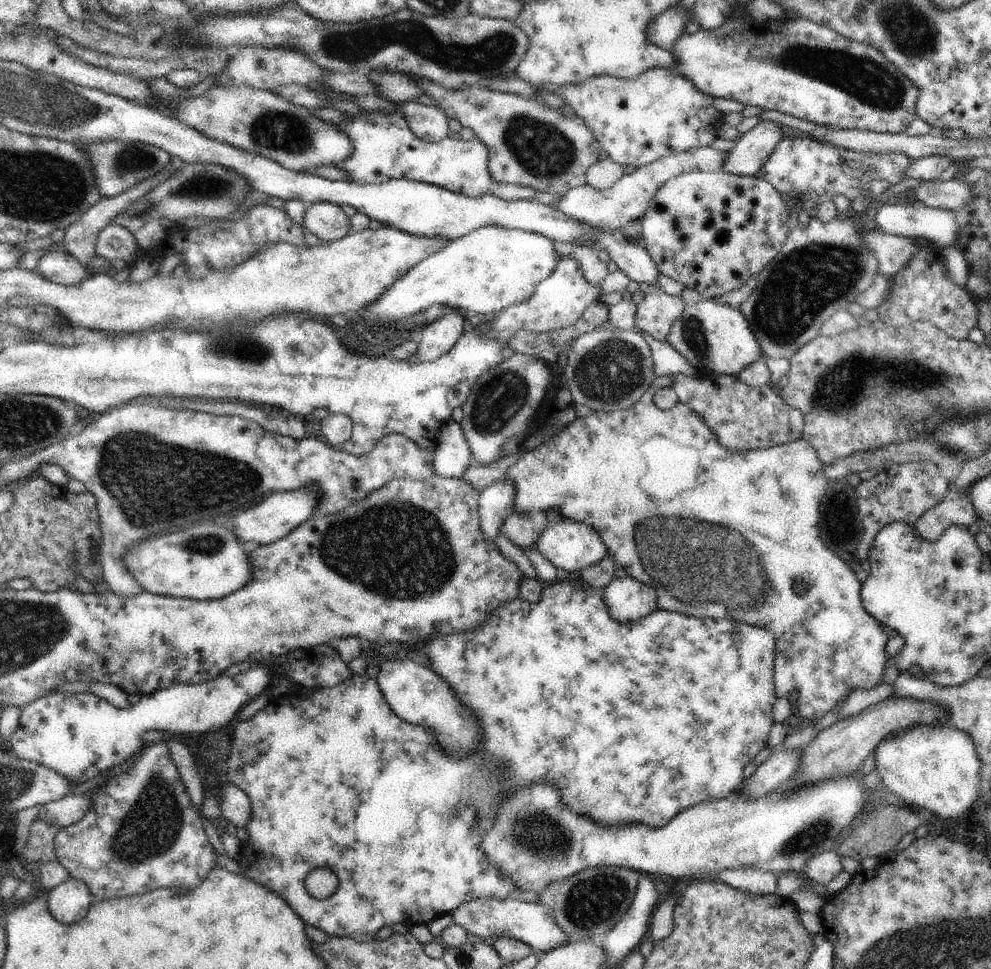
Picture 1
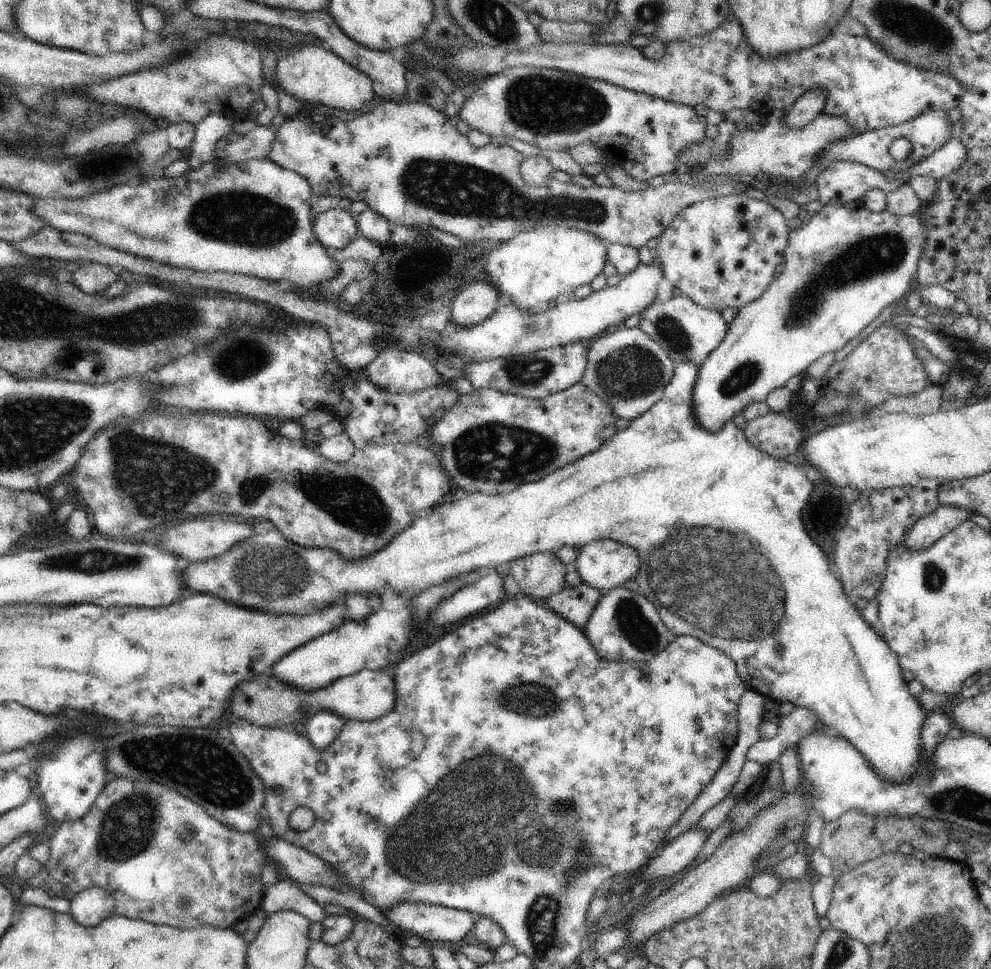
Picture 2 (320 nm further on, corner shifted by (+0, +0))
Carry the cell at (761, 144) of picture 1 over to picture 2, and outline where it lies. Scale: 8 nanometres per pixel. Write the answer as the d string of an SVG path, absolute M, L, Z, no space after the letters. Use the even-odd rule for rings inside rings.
M824 87L813 88L793 104L783 123L793 129L803 129L823 112L829 92Z

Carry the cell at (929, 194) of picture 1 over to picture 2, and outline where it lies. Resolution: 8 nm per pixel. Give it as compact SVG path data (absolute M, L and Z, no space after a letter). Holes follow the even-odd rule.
M834 161L831 162L815 180L819 192L819 200L823 205L845 205L862 196L873 188L879 188L885 193L896 190L903 184L908 184L899 179L888 179L881 171L856 161Z

